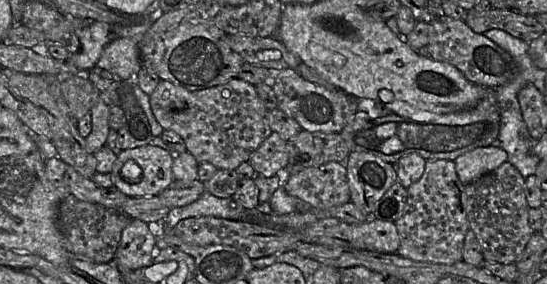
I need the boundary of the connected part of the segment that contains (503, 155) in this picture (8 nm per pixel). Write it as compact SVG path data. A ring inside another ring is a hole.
M489 145L468 151L458 156L454 162L459 180L467 185L495 170L507 159L507 152L503 148Z

